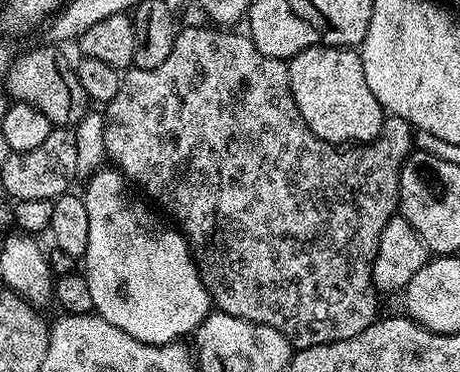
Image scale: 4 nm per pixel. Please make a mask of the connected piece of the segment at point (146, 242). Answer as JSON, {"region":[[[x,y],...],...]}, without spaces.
{"region":[[[109,170],[96,172],[87,181],[84,190],[88,209],[88,249],[84,256],[84,274],[88,290],[92,292],[94,311],[101,319],[108,321],[108,325],[116,325],[116,329],[124,329],[128,337],[136,337],[136,341],[144,341],[148,345],[159,347],[165,343],[185,340],[193,336],[212,310],[210,294],[190,254],[190,242],[173,226],[165,227],[157,223],[148,212],[137,211],[134,199],[130,196],[128,180],[121,171]]]}

